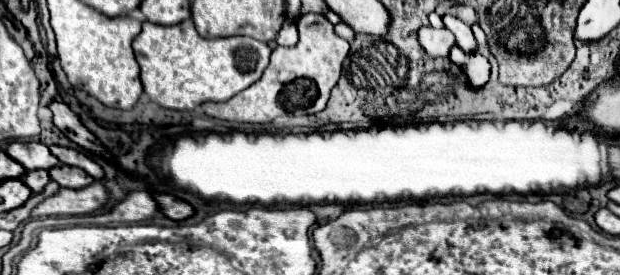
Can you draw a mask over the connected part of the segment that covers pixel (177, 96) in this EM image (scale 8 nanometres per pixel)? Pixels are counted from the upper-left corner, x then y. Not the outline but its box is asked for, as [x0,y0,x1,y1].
[133,19,271,111]

